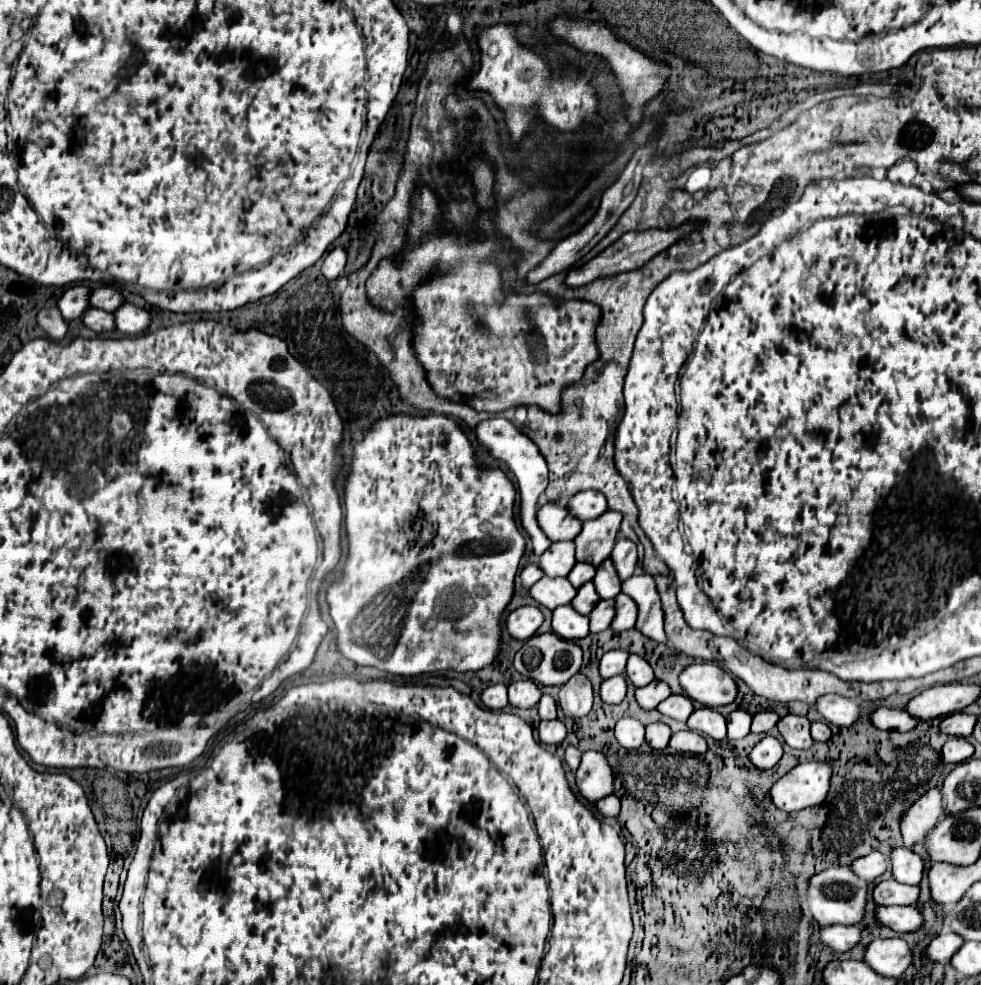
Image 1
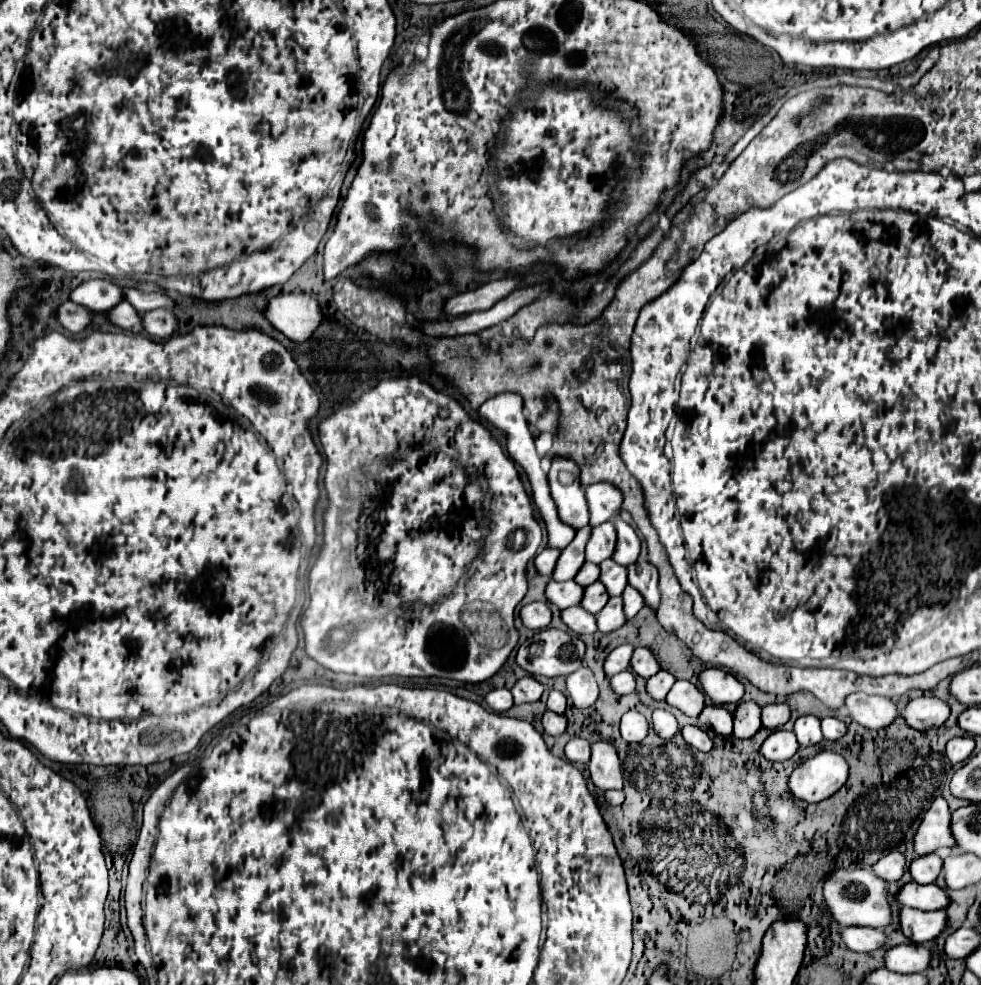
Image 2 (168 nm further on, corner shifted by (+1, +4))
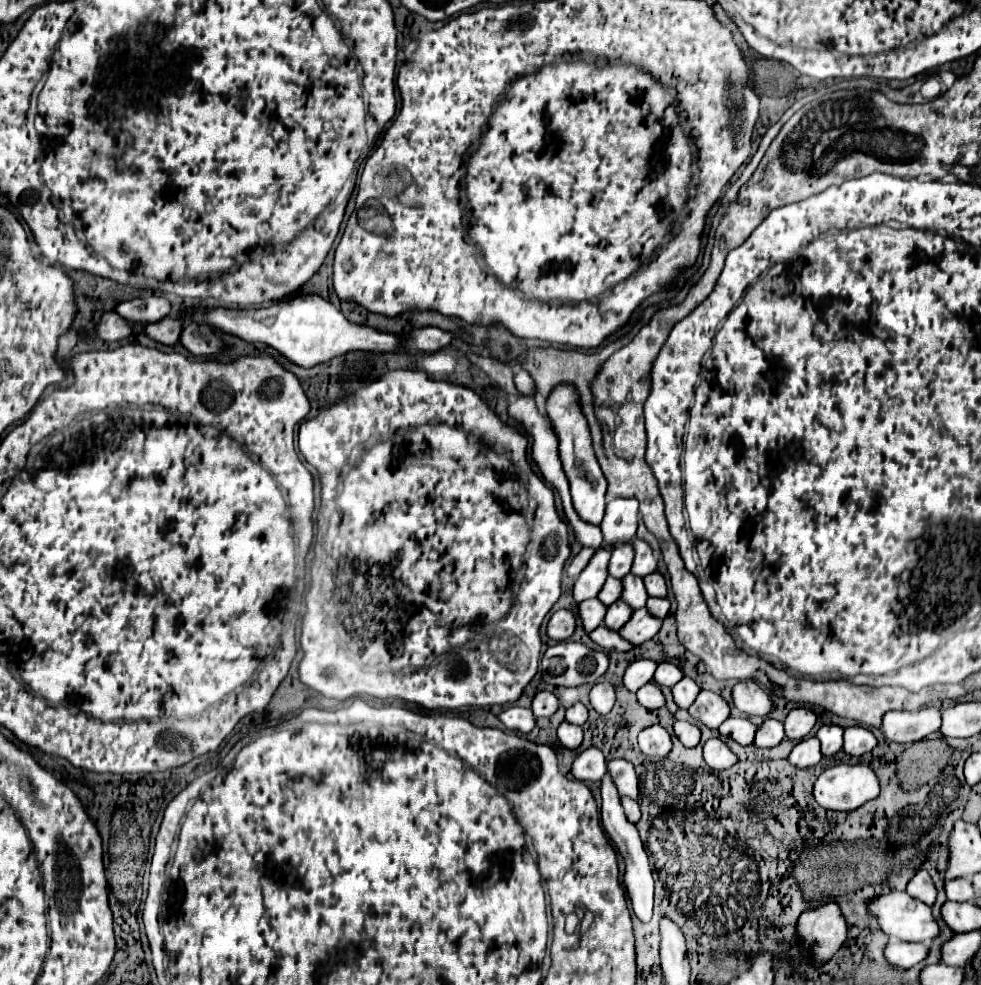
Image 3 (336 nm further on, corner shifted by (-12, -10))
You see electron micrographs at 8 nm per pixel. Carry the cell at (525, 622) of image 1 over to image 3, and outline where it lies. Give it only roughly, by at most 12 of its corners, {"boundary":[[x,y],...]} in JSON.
{"boundary":[[557,610],[549,618],[547,636],[559,642],[575,630],[571,610]]}

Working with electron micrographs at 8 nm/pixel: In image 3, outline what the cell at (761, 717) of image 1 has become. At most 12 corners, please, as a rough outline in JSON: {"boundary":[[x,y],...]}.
{"boundary":[[807,706],[791,710],[783,722],[785,736],[801,740],[817,714]]}

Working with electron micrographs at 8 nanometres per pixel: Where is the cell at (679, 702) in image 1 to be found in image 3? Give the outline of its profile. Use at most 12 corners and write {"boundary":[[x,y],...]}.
{"boundary":[[701,690],[689,714],[717,730],[731,714],[715,692]]}

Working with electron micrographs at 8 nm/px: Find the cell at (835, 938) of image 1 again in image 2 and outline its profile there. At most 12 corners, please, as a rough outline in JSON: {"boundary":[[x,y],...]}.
{"boundary":[[842,928],[854,952],[874,952],[886,944],[882,928]]}

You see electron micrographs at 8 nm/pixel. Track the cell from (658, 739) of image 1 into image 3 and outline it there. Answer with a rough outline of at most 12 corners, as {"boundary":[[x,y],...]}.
{"boundary":[[677,720],[675,736],[685,748],[697,746],[701,732],[695,724]]}

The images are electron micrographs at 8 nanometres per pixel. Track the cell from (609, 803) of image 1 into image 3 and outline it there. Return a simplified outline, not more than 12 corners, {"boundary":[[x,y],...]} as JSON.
{"boundary":[[621,798],[621,806],[629,822],[641,818],[637,800]]}

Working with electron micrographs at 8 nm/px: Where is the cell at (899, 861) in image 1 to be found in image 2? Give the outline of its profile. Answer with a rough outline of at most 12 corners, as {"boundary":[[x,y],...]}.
{"boundary":[[938,854],[916,858],[910,866],[918,884],[936,882],[942,870]]}

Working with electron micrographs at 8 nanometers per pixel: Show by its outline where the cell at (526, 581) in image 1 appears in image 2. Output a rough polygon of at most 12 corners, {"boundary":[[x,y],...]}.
{"boundary":[[546,548],[534,560],[538,572],[554,572],[560,550]]}

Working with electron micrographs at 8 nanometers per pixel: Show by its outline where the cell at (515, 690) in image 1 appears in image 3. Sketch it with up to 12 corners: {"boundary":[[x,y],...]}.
{"boundary":[[537,692],[531,706],[535,718],[551,716],[559,708],[553,692]]}

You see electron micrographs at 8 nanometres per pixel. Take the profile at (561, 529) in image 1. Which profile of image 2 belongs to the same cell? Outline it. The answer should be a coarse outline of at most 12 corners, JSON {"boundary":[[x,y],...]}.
{"boundary":[[554,456],[548,472],[558,516],[576,530],[588,504],[574,460]]}

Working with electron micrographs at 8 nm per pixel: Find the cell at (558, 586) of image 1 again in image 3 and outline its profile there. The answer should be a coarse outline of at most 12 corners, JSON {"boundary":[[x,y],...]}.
{"boundary":[[597,598],[577,606],[585,632],[603,622],[607,606]]}

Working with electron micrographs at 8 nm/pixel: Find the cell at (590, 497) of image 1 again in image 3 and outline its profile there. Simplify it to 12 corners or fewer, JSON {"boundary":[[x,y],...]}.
{"boundary":[[615,498],[601,522],[609,546],[631,542],[637,532],[633,498]]}

